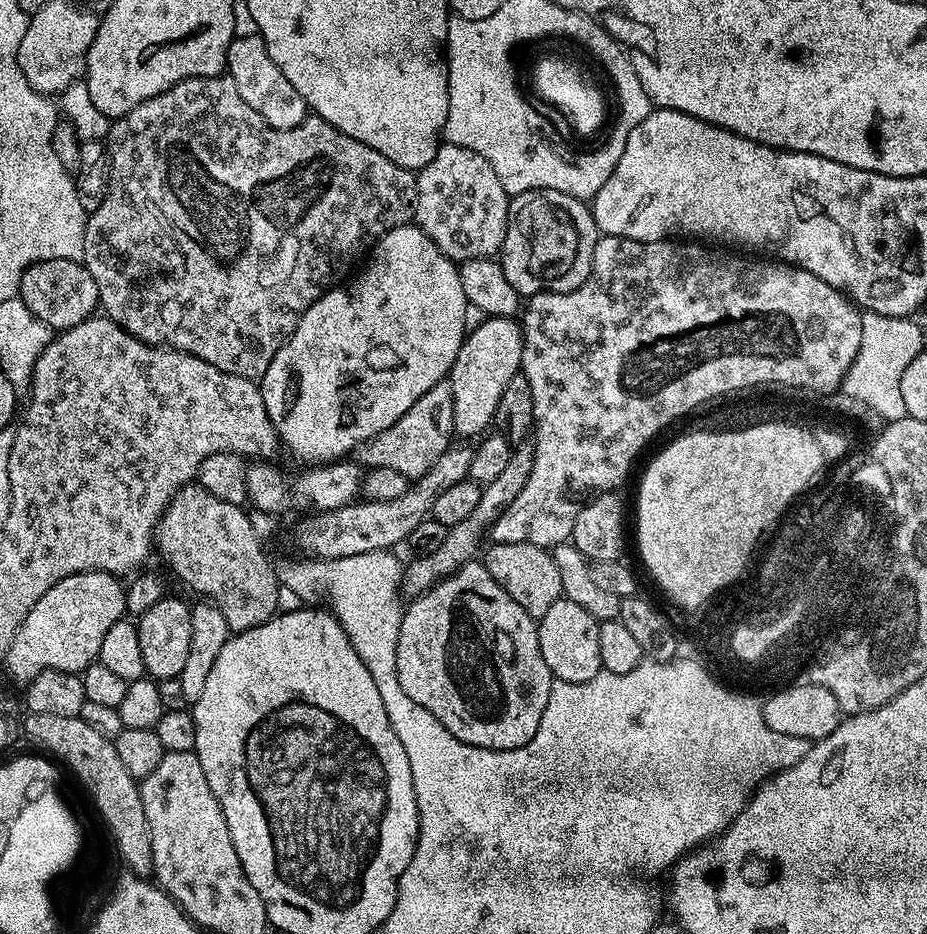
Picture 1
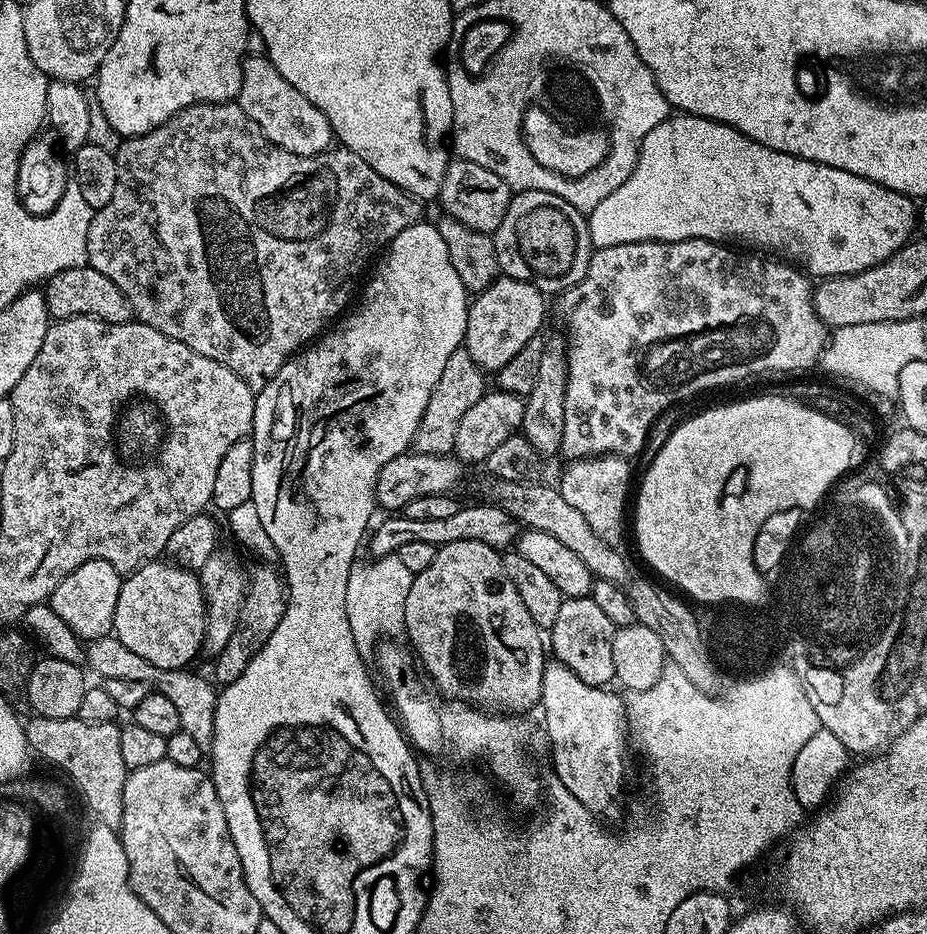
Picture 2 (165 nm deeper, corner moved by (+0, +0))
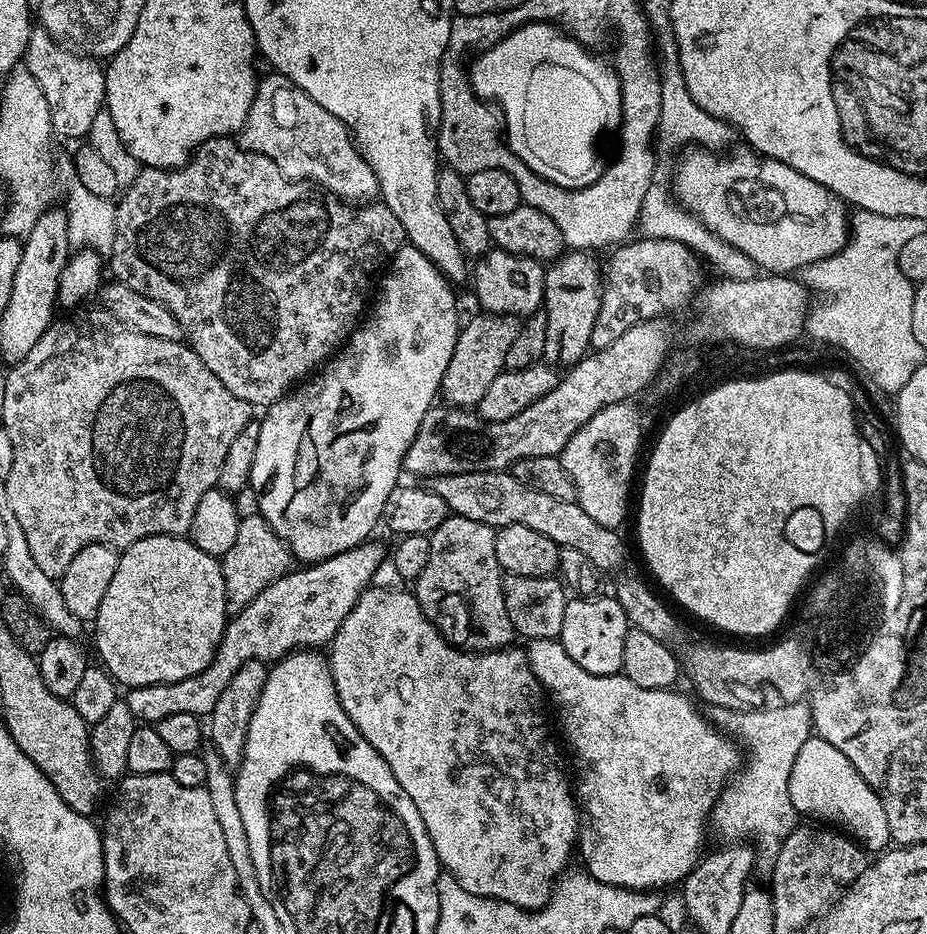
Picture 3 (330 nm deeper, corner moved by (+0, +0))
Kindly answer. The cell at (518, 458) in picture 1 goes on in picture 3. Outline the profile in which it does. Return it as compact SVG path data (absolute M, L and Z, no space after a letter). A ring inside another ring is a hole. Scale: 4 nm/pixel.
M568 250L556 257L544 270L544 303L542 310L546 314L546 350L544 360L552 366L571 366L577 364L592 348L594 322L598 322L600 309L600 290L602 287L602 268L591 251Z

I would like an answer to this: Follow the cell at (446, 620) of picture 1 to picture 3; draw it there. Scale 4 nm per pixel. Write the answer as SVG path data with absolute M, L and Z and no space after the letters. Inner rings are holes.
M450 514L438 530L430 537L430 558L426 562L426 570L414 581L414 595L426 618L430 618L442 635L454 645L466 652L490 652L507 648L513 643L514 633L510 614L506 614L504 601L504 576L500 570L498 554L494 554L494 542L497 529L486 526L482 522L474 522L474 518L462 518Z

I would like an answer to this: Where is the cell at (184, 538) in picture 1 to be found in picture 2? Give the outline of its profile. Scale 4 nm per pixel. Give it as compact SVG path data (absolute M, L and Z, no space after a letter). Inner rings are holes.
M260 566L264 568L251 569L248 577L248 591L244 593L244 601L240 607L240 621L238 626L234 626L234 634L230 642L226 642L226 650L222 650L220 655L215 657L216 676L214 680L217 685L223 686L234 682L246 666L250 666L250 658L266 646L266 638L274 634L274 629L278 627L278 622L282 622L282 614L286 603L286 585L278 575L277 569L272 566Z

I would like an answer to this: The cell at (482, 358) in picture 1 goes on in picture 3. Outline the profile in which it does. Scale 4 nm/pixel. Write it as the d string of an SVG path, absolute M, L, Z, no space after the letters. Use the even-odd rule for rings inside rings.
M493 247L475 261L470 281L476 287L476 300L484 307L481 309L485 313L523 318L537 311L544 303L544 270L545 265L539 260Z

